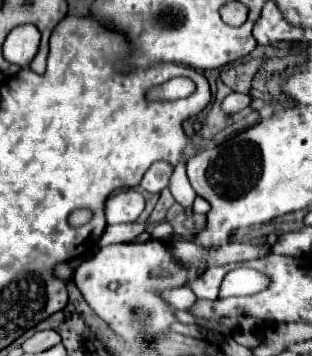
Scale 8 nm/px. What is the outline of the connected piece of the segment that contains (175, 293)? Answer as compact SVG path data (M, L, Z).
M177 286L171 290L163 290L161 296L165 298L165 302L177 310L189 310L193 306L193 302L197 300L193 290L189 286Z

